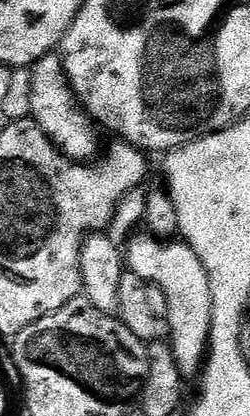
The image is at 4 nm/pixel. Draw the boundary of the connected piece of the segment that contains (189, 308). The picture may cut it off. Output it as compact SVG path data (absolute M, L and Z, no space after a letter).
M140 234L134 235L127 246L125 260L128 269L131 269L150 285L159 286L165 293L167 302L167 317L165 324L169 326L169 341L174 359L177 360L177 368L183 374L184 379L191 380L202 371L203 363L209 352L211 324L212 324L212 293L209 287L208 272L201 264L197 254L193 252L187 243L177 240L160 240Z

